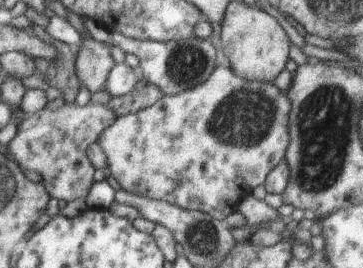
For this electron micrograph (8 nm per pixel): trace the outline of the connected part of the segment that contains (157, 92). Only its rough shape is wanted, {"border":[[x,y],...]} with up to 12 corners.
{"border":[[139,78],[127,95],[111,98],[118,118],[147,109],[161,89]]}

